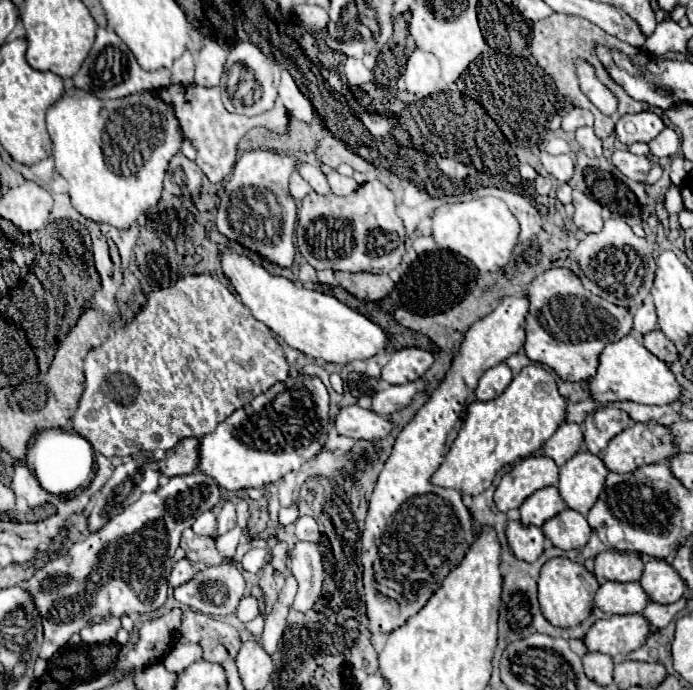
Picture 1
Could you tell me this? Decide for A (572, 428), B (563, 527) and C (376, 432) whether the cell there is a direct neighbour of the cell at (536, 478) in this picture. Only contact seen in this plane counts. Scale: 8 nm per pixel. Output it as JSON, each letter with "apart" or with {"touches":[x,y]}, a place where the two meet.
{"A":{"touches":[553,460]},"B":"apart","C":"apart"}

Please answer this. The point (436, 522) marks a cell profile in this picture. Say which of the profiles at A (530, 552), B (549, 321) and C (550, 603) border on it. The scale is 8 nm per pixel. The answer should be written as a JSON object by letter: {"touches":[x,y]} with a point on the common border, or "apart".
{"A":"apart","B":{"touches":[524,322]},"C":"apart"}

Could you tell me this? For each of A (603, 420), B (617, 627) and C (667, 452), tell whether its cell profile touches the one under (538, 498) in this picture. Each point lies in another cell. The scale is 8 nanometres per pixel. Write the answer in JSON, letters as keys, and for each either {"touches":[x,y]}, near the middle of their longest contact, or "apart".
{"A":"apart","B":"apart","C":"apart"}

